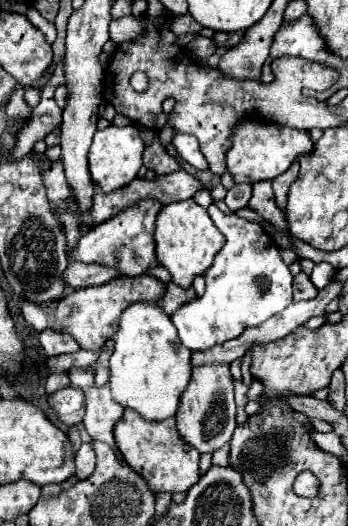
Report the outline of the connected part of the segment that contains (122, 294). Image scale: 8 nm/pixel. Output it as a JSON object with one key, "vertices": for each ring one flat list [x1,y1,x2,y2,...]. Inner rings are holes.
{"vertices":[[142,274,142,276,118,276,102,286,90,286,84,290,74,290,66,296,62,296,60,300,54,302,44,302,44,304,36,304,30,300,24,300,20,310,24,320,28,322,28,326,32,326,36,332,42,332,46,328,56,330,56,332,64,332,70,334,82,350,92,350,98,352,102,348,102,344,114,336,116,328,118,328,118,318,120,312,126,308,126,304,132,304,136,300,160,300,164,296,164,288,166,284,162,284,158,278,150,276,150,274]]}

